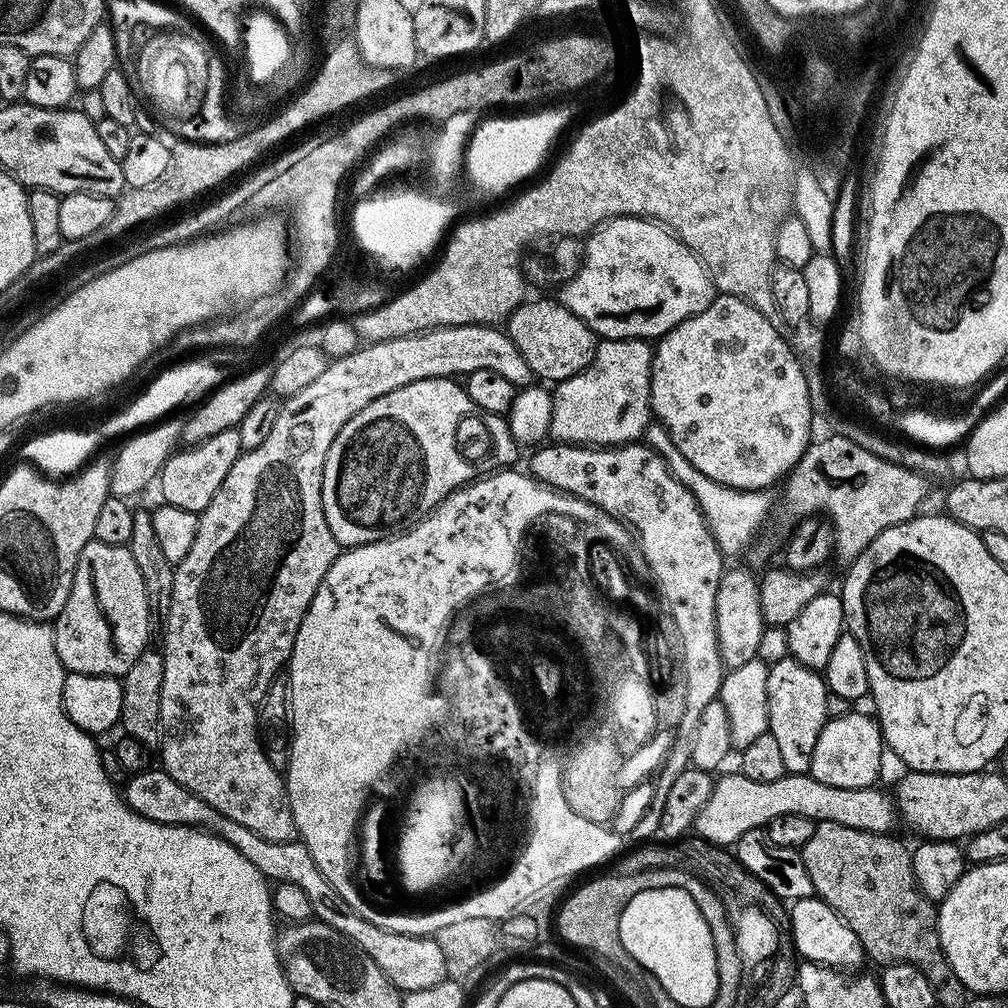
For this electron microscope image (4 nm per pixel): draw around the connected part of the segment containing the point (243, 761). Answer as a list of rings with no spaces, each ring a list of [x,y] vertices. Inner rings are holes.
[[[463,324],[453,328],[431,328],[429,332],[419,332],[413,336],[403,336],[393,340],[378,340],[365,343],[356,349],[355,352],[346,354],[345,357],[329,359],[326,370],[306,386],[306,390],[297,392],[287,397],[281,403],[278,422],[274,422],[274,430],[270,430],[270,435],[266,437],[266,442],[249,452],[241,451],[240,456],[230,466],[230,474],[226,474],[226,482],[214,494],[210,506],[206,506],[204,511],[199,513],[198,534],[194,534],[194,546],[190,546],[190,554],[182,558],[180,564],[175,565],[174,590],[166,609],[168,615],[168,625],[164,628],[164,655],[165,670],[162,677],[161,690],[161,718],[160,718],[160,752],[159,763],[165,772],[174,778],[186,790],[198,794],[202,802],[214,806],[218,814],[226,818],[234,818],[234,822],[246,826],[246,830],[254,830],[258,838],[266,838],[270,842],[286,842],[296,836],[294,826],[294,814],[288,805],[288,789],[285,777],[268,761],[268,756],[264,753],[264,748],[260,745],[261,733],[258,731],[260,722],[260,706],[264,702],[264,695],[268,693],[268,688],[272,684],[275,676],[281,675],[282,669],[287,665],[288,659],[292,656],[294,638],[298,638],[298,626],[302,626],[302,618],[314,602],[314,594],[318,594],[318,586],[322,578],[326,578],[326,570],[334,566],[336,557],[340,555],[342,546],[330,534],[330,526],[326,526],[326,518],[322,510],[322,474],[326,466],[326,454],[330,454],[330,446],[334,438],[338,438],[338,430],[358,414],[358,410],[366,410],[370,402],[398,390],[402,386],[410,386],[410,382],[422,382],[430,378],[464,378],[474,370],[494,370],[494,374],[502,374],[502,378],[507,378],[511,384],[515,384],[517,389],[529,387],[533,383],[534,377],[530,366],[526,366],[526,358],[522,358],[522,353],[518,351],[518,346],[514,346],[512,339],[508,337],[507,331],[501,330],[496,326],[487,324]]]

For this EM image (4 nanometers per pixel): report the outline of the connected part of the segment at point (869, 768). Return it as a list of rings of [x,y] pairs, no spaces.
[[[851,710],[842,717],[829,719],[822,734],[818,734],[818,746],[814,746],[810,775],[818,782],[826,782],[826,786],[873,787],[880,779],[879,763],[885,747],[879,723],[871,715]]]

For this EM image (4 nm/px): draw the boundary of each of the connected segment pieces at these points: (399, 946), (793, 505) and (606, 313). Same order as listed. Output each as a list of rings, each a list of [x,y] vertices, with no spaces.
[[[320,878],[320,896],[312,896],[312,892],[306,892],[310,900],[313,915],[323,921],[324,924],[338,929],[341,935],[348,937],[352,943],[362,944],[364,952],[374,958],[379,968],[402,992],[413,992],[414,990],[429,989],[438,982],[447,979],[446,962],[444,954],[437,942],[431,937],[416,937],[398,935],[393,932],[384,931],[361,918],[361,916],[346,902],[323,878]]]
[[[833,434],[833,436],[826,437],[825,440],[818,440],[809,443],[804,457],[788,474],[784,504],[796,515],[796,518],[823,514],[828,523],[832,525],[832,532],[836,536],[835,555],[841,556],[844,562],[851,562],[858,554],[862,554],[862,550],[866,550],[866,546],[870,546],[870,542],[874,542],[874,538],[878,538],[878,534],[882,534],[882,530],[911,520],[921,511],[920,503],[928,496],[929,477],[923,472],[915,472],[889,460],[884,460],[880,456],[875,456],[852,442],[850,437]]]
[[[618,216],[587,237],[584,261],[573,280],[563,285],[562,302],[605,340],[647,340],[664,336],[686,318],[706,310],[718,293],[704,263],[663,224],[642,216]]]

